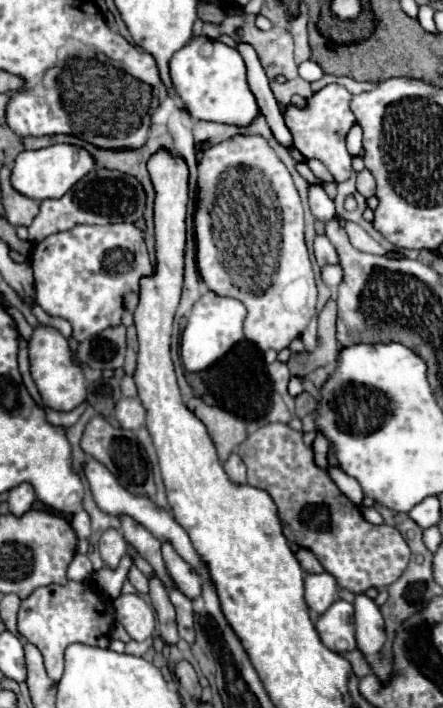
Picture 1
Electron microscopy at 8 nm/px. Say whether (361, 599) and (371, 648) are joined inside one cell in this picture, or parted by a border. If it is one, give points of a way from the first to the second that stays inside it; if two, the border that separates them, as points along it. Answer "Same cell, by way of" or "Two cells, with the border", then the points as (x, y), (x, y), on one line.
Same cell, by way of (364, 636)

